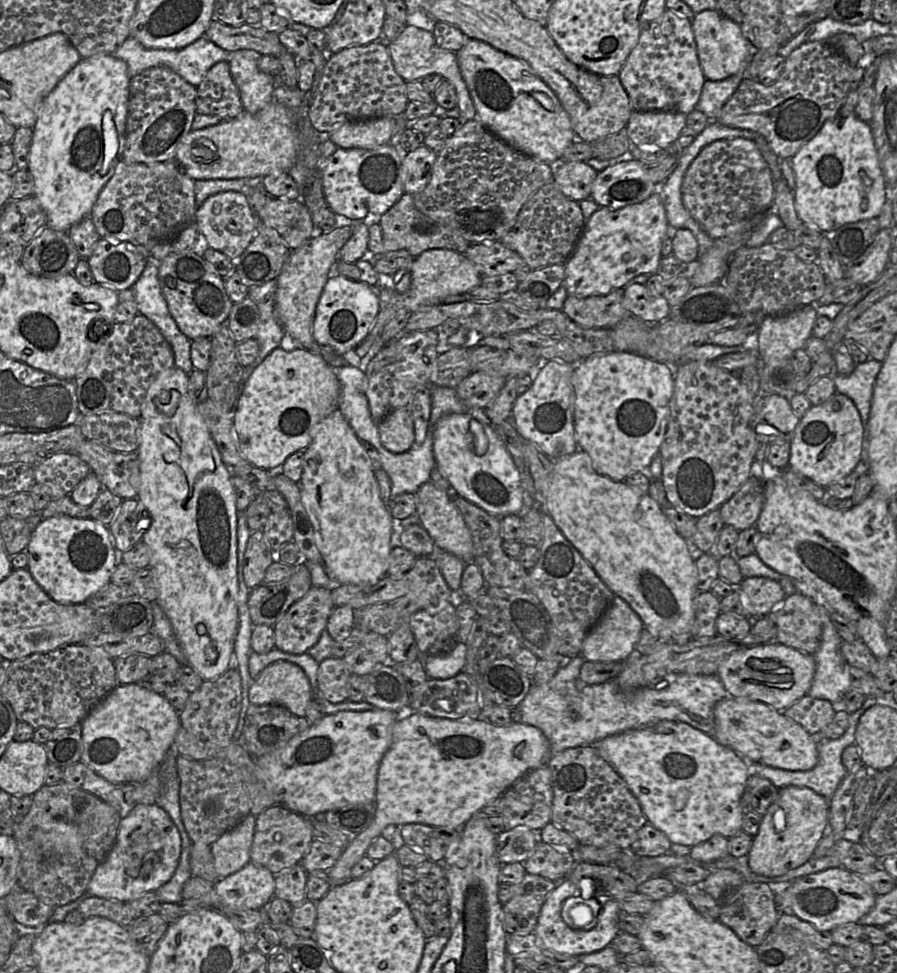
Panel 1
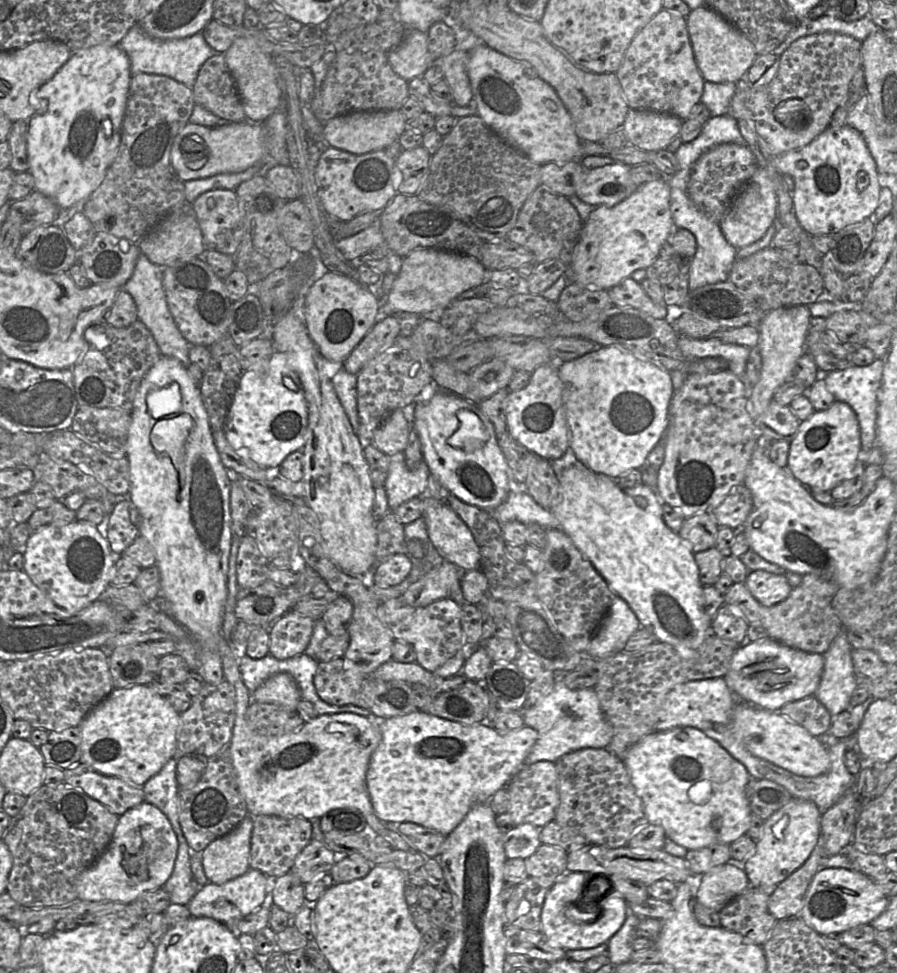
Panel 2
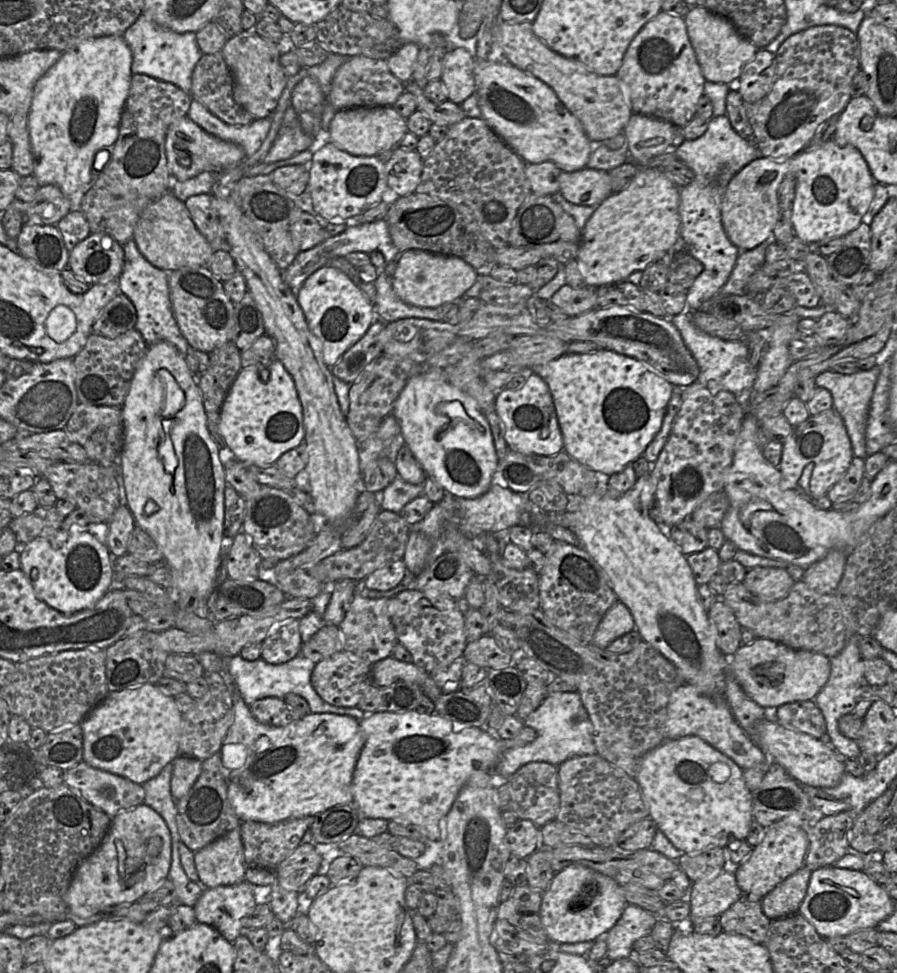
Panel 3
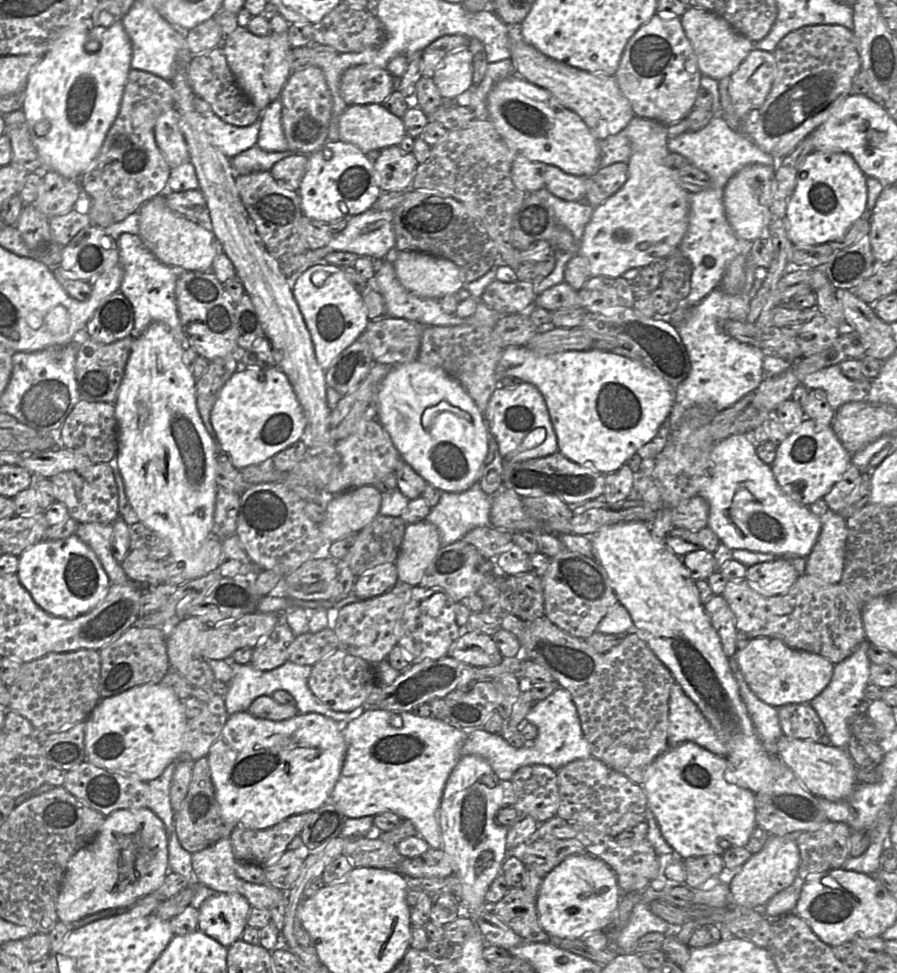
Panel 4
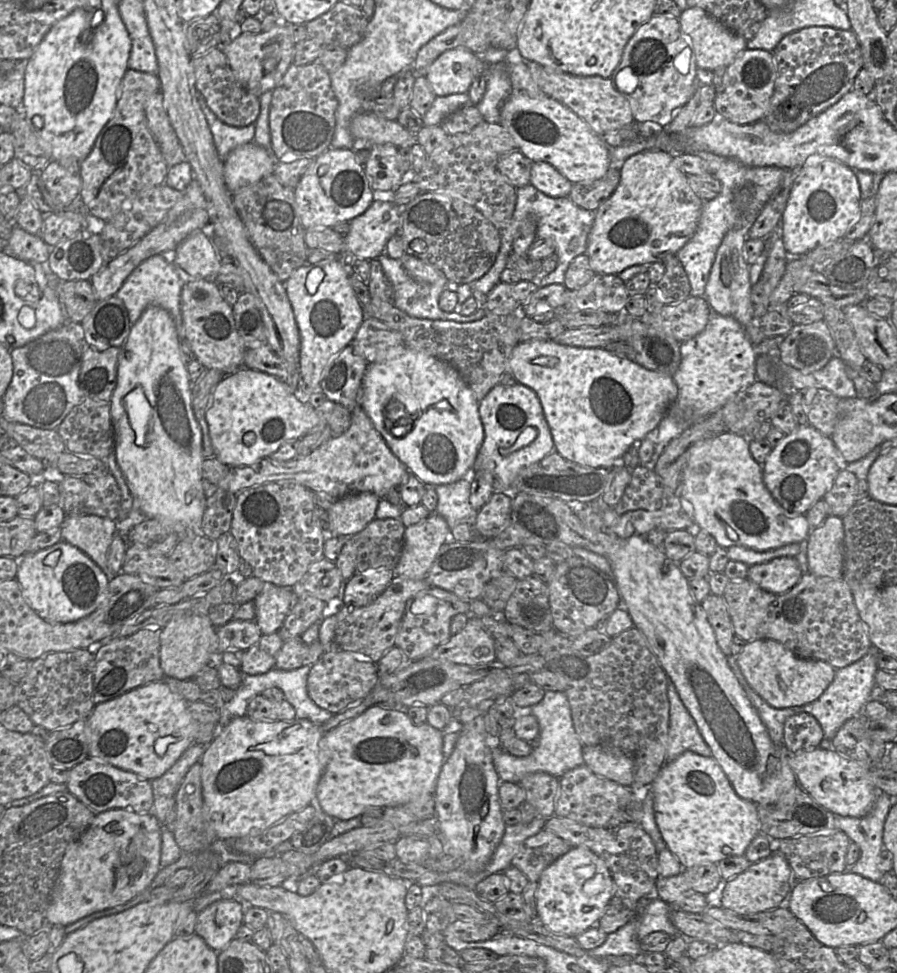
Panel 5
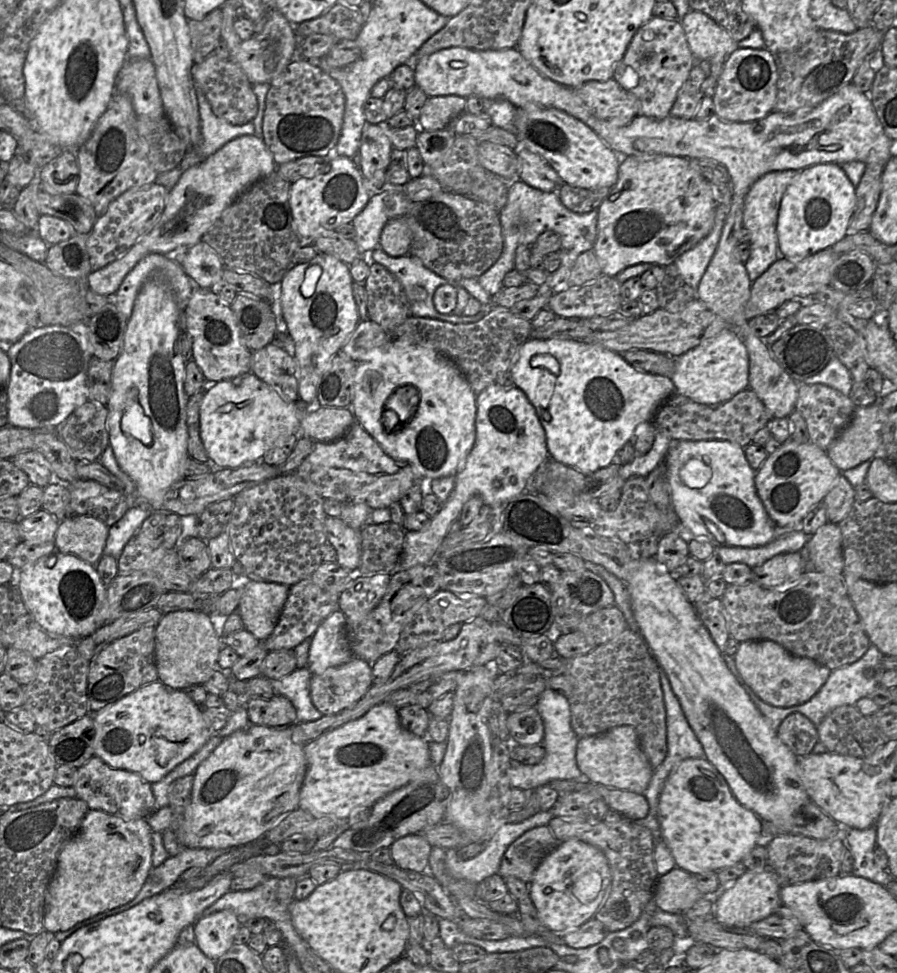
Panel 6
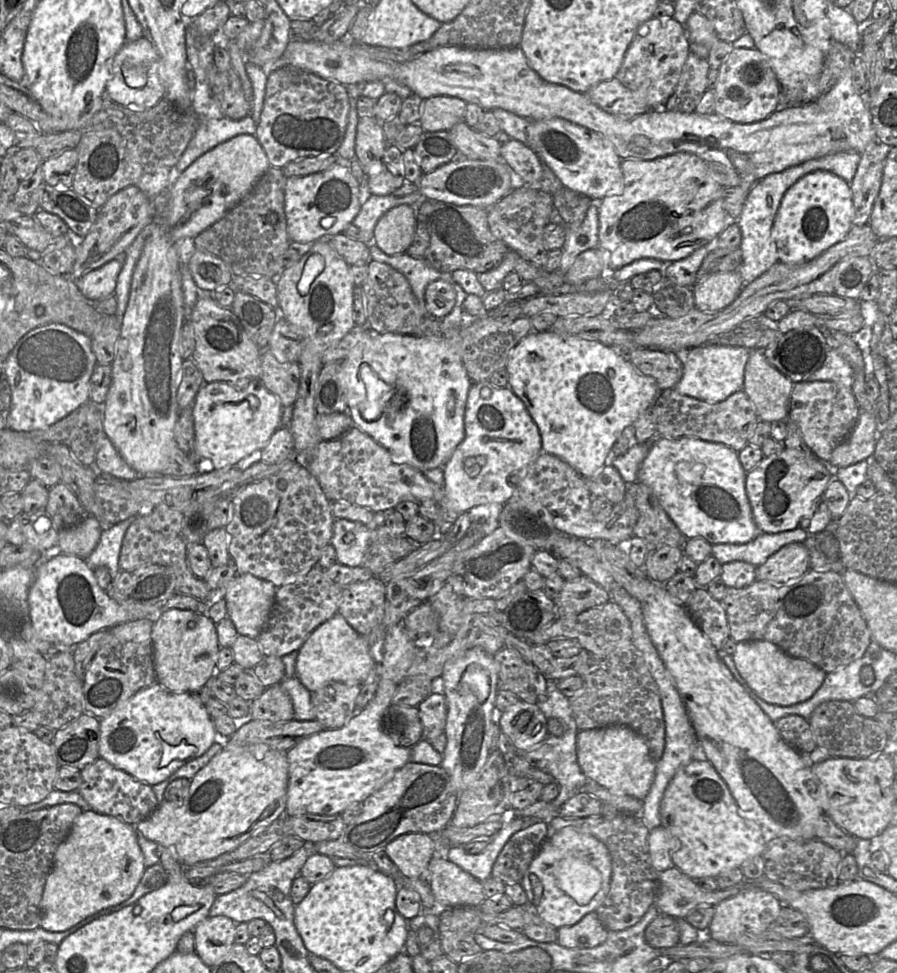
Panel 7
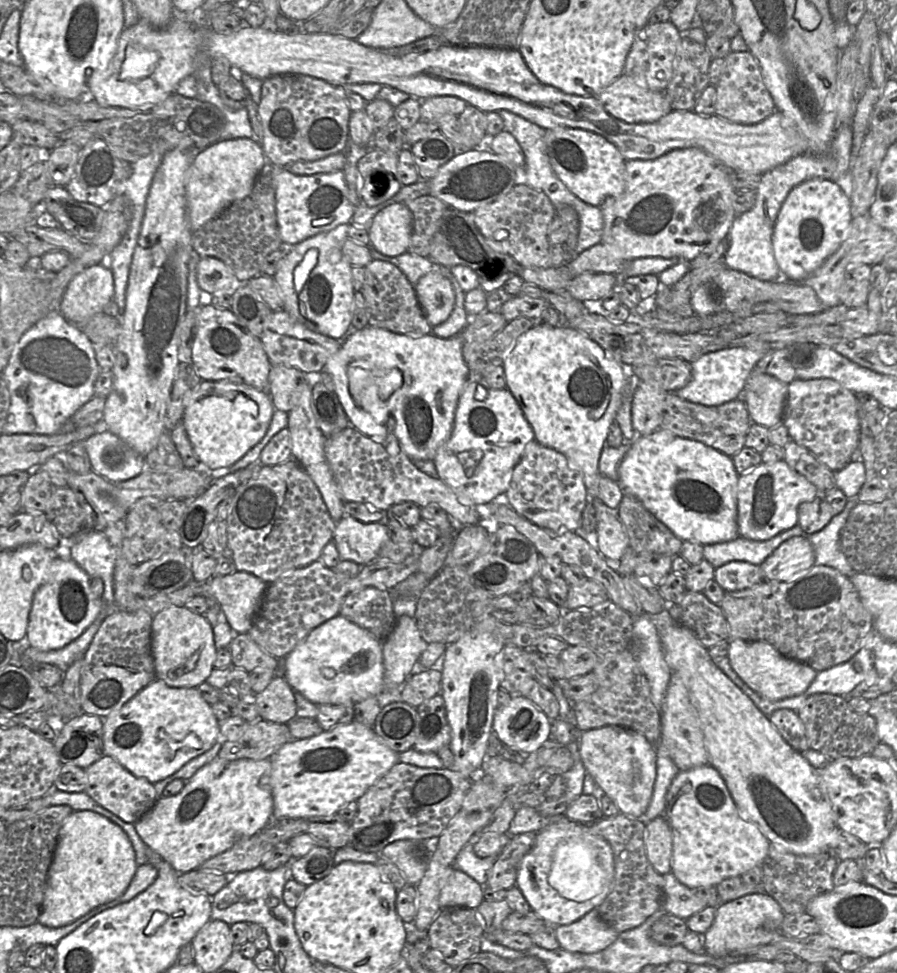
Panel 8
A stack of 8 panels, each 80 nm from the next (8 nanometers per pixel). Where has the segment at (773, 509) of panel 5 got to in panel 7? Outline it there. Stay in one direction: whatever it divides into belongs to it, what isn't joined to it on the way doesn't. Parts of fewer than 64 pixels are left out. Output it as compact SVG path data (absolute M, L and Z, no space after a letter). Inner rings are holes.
M659 435L656 437L639 468L637 482L652 490L660 505L686 538L703 538L710 544L746 543L761 533L752 516L745 490L747 472L739 461L738 452L722 443L699 438L668 439Z

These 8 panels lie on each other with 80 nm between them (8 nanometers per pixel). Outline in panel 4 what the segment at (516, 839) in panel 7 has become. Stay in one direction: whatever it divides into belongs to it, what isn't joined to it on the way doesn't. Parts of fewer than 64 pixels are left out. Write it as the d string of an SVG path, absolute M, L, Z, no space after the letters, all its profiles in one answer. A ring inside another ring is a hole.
M544 837L522 847L512 849L509 855L517 857L527 870L534 870L544 877L559 865L566 857L573 854L588 854L584 846L575 839Z

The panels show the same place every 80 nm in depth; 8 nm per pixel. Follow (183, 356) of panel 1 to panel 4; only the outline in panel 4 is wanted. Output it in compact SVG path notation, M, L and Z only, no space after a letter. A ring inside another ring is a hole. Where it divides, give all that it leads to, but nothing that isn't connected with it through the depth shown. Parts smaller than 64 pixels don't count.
M123 233L117 240L119 264L123 268L121 293L130 301L134 312L134 328L131 336L141 335L150 324L164 323L183 346L188 346L178 315L175 288L178 276L185 270L168 266L156 258L142 243L140 237L132 233Z

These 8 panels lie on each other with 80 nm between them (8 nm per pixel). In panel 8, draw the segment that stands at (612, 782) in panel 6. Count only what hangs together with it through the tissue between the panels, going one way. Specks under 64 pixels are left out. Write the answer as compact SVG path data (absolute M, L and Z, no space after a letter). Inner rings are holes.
M618 725L581 732L579 753L586 772L617 805L619 812L639 819L650 804L656 778L656 749L641 733Z

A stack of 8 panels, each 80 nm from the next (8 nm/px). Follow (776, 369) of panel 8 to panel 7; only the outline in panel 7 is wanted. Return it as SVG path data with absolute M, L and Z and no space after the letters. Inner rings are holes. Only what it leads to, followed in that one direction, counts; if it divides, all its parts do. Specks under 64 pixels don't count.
M815 326L793 329L772 342L764 349L767 361L794 384L807 381L810 375L820 369L830 347L822 330Z

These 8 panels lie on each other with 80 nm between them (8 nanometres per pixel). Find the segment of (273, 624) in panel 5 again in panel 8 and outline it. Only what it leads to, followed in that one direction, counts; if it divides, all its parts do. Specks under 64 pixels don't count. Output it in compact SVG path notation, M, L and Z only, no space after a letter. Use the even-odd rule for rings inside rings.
M236 571L231 575L213 576L205 582L189 582L186 586L168 594L169 606L184 606L185 602L195 596L213 598L213 601L223 611L227 623L238 634L247 633L261 605L267 583L248 572Z

